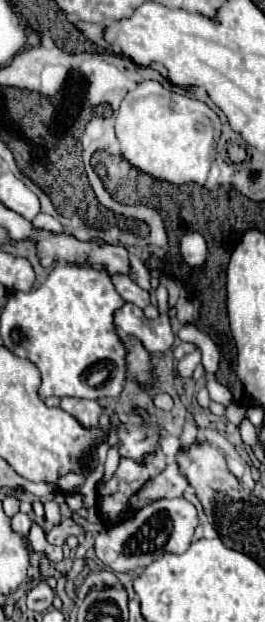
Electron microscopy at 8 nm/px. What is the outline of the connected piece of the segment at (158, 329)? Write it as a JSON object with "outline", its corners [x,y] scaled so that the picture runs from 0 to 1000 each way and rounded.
{"outline":[[[468,489],[430,505],[430,521],[438,527],[453,527],[453,534],[475,534],[483,540],[528,547],[566,569],[619,569],[657,553],[657,534],[634,502],[596,514],[566,514],[506,489]]]}

